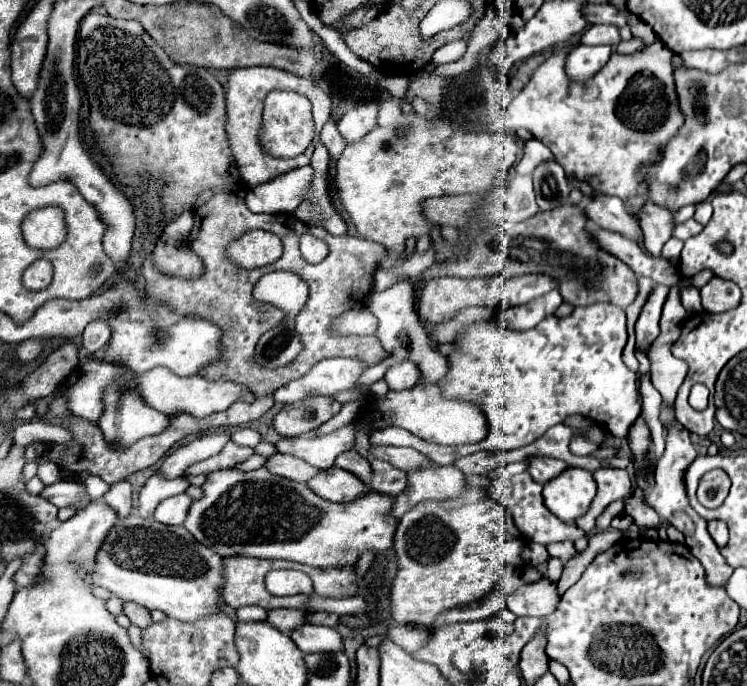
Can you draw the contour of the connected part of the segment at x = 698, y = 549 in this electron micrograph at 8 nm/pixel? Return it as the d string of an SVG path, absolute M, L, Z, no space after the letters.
M673 422L671 428L667 430L667 448L661 460L657 460L655 466L655 486L651 492L647 492L647 502L651 504L653 510L657 510L657 514L661 516L661 520L669 522L671 526L675 526L679 532L683 532L685 536L685 544L689 546L691 554L695 558L699 558L701 566L707 572L707 580L713 586L723 586L725 580L731 574L731 568L727 566L725 558L719 554L719 548L715 546L715 542L711 540L709 532L707 532L707 520L703 520L691 506L689 506L689 498L685 496L685 470L689 466L689 462L693 462L693 458L697 458L695 446L689 440L689 430L685 430L679 422Z

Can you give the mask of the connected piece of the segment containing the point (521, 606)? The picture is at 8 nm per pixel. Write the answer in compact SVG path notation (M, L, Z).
M545 578L541 582L523 584L507 598L507 608L515 616L547 616L557 608L559 596L555 584Z

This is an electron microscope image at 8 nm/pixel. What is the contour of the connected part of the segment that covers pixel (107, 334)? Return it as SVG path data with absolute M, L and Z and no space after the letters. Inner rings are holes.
M89 324L83 332L83 348L87 352L97 352L99 348L103 348L111 338L111 326L109 324Z

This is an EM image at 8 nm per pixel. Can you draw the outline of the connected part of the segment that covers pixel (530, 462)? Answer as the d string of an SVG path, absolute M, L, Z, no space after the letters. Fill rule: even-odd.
M547 456L527 458L527 474L539 484L549 482L551 478L555 478L557 474L561 474L567 468L569 466L563 460L555 460L555 458L547 458Z

